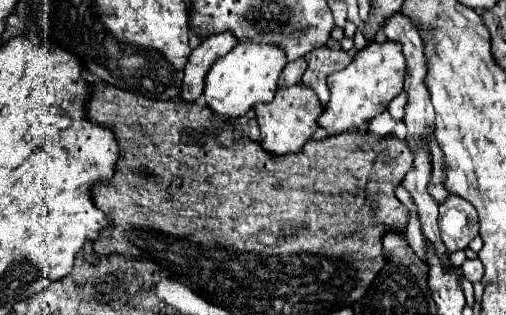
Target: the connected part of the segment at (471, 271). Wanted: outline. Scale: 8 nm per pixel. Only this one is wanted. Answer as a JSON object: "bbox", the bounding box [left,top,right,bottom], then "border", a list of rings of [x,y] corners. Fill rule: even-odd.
{"bbox":[462,260,484,284],"border":[[[466,260],[466,262],[462,264],[462,274],[464,274],[464,278],[468,278],[472,284],[474,284],[474,282],[480,282],[482,276],[484,276],[484,266],[482,266],[480,260]]]}

